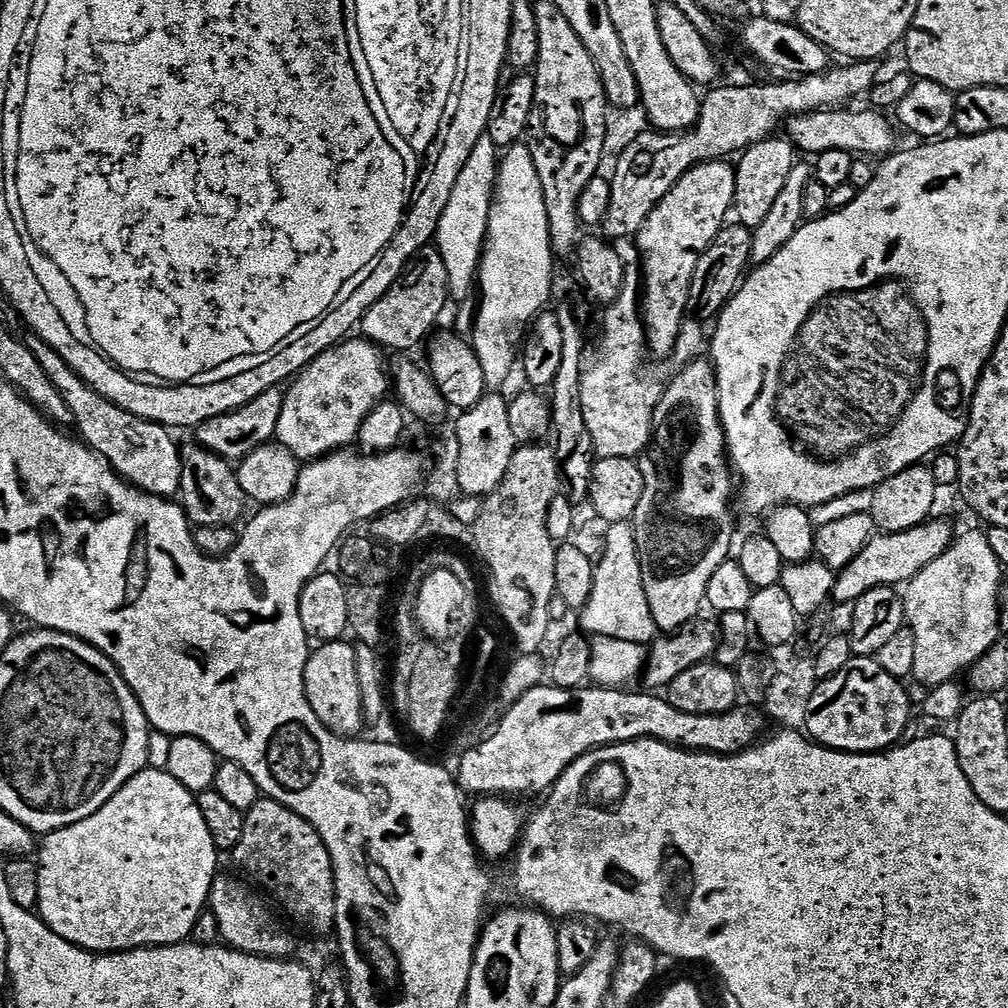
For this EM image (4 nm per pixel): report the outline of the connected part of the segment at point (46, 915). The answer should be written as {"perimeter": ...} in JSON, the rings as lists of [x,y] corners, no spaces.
{"perimeter":[[[149,766],[140,772],[102,810],[90,814],[82,822],[74,826],[66,826],[57,832],[47,833],[43,837],[42,843],[38,848],[38,915],[44,921],[44,925],[54,934],[66,938],[79,948],[85,948],[88,952],[128,952],[131,948],[160,948],[163,944],[183,944],[191,937],[194,926],[198,918],[206,911],[208,895],[212,889],[213,882],[216,881],[218,869],[216,869],[216,859],[218,853],[214,846],[214,838],[210,838],[210,830],[206,830],[206,822],[202,818],[202,810],[198,810],[196,796],[182,782],[178,782],[166,770],[160,772],[155,766]]]}

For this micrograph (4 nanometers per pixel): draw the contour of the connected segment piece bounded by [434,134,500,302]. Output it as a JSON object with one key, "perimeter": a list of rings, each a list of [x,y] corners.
{"perimeter":[[[485,134],[478,140],[470,158],[466,160],[466,165],[459,172],[458,181],[450,194],[450,202],[446,202],[446,210],[442,210],[436,227],[434,247],[442,254],[442,262],[446,262],[448,294],[456,302],[469,299],[478,282],[480,255],[484,252],[484,239],[498,179],[499,163],[496,144]]]}

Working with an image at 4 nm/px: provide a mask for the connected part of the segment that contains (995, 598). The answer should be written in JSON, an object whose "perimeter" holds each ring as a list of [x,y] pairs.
{"perimeter":[[[983,531],[968,532],[957,539],[930,566],[926,566],[913,580],[909,580],[903,589],[904,619],[907,627],[914,633],[914,658],[917,660],[912,676],[929,690],[942,683],[955,681],[959,672],[971,669],[976,661],[996,645],[1002,635],[1000,629],[1000,583],[1004,573],[988,545],[988,537]]]}

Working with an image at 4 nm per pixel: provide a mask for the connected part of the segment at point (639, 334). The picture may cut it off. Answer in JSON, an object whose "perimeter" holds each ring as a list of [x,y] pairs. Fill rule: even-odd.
{"perimeter":[[[629,259],[623,268],[619,296],[603,311],[602,334],[592,368],[590,364],[582,374],[582,412],[593,440],[595,455],[599,459],[635,459],[647,451],[652,441],[653,414],[666,388],[680,369],[701,359],[708,346],[708,336],[706,332],[704,334],[705,325],[695,318],[685,319],[675,342],[675,350],[667,358],[650,361],[650,366],[646,361],[647,340],[640,309],[642,287],[641,261]]]}

